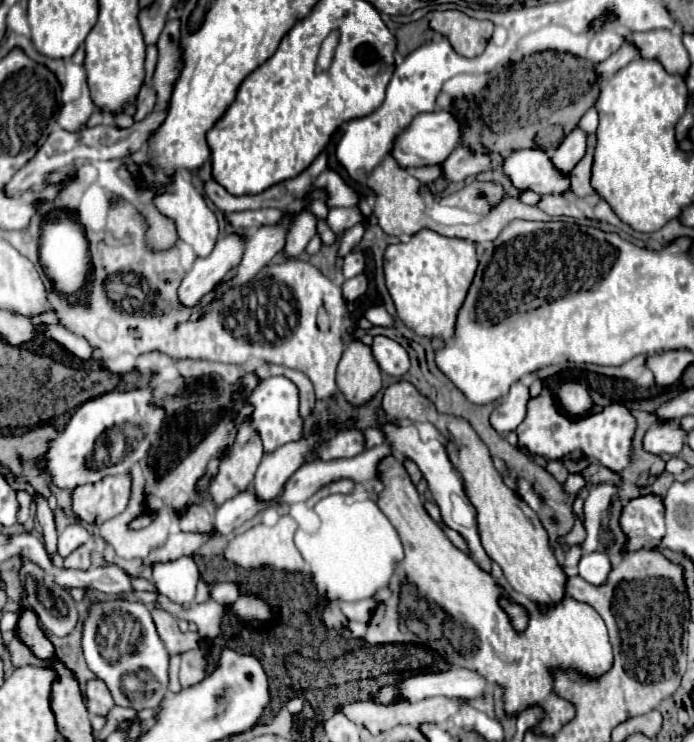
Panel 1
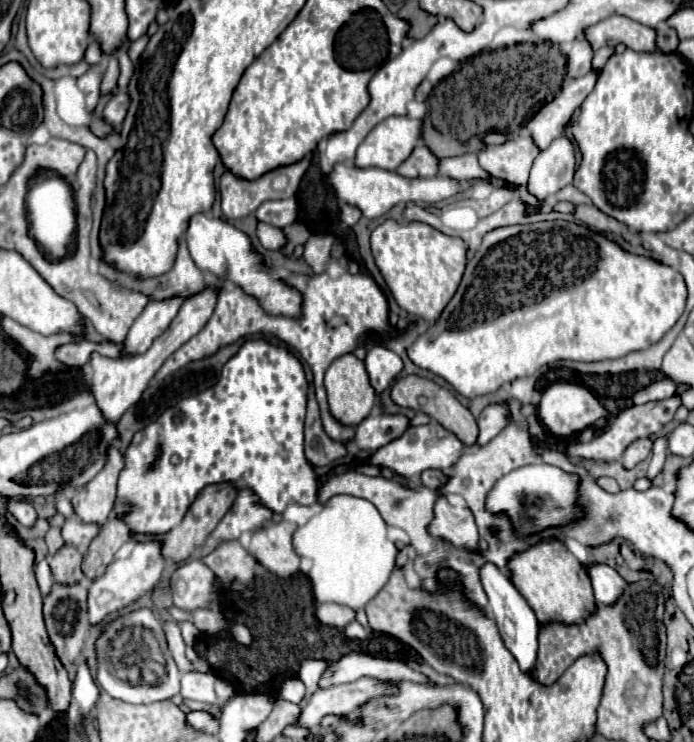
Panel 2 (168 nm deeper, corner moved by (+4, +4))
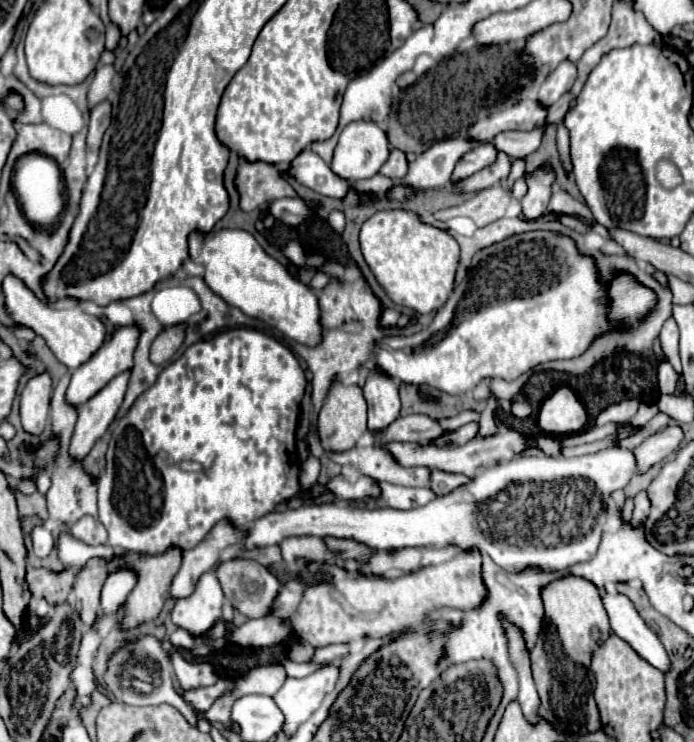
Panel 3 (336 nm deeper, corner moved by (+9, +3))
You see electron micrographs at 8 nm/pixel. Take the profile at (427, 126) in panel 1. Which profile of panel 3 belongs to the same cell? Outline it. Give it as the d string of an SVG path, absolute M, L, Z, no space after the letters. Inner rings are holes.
M358 120L348 124L340 138L338 144L334 148L334 158L330 162L330 168L336 176L340 176L342 180L362 180L362 178L372 178L374 174L378 174L380 166L386 162L388 158L388 138L386 132L376 126L374 122L366 122L366 120Z

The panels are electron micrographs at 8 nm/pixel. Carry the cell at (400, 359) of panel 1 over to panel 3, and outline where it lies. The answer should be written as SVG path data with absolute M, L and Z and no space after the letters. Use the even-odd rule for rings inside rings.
M370 370L364 384L364 398L368 404L368 430L382 432L400 416L400 396L398 386L392 378Z

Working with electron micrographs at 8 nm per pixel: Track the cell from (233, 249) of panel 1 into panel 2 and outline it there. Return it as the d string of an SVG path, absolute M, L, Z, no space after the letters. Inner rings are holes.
M173 295L163 301L155 301L155 299L149 301L143 313L135 319L133 327L129 329L129 335L123 343L125 345L123 355L145 353L151 347L153 339L159 337L169 327L169 323L175 319L183 301L185 301L183 295Z

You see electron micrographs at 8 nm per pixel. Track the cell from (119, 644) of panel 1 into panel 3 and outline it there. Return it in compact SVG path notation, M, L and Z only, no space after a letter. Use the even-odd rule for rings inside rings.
M144 636L136 644L128 644L126 648L122 648L110 658L108 670L106 670L106 686L120 702L130 706L148 706L148 704L162 704L162 702L170 704L178 708L192 726L196 726L198 720L194 712L184 704L184 700L172 688L170 672L172 672L172 664L168 654L162 650L160 642L152 636Z

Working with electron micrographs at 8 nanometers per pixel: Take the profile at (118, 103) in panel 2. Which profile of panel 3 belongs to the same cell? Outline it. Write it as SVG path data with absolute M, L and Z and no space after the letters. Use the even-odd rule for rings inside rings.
M100 102L96 108L90 112L90 124L88 124L88 138L86 146L88 150L98 150L102 136L110 124L110 102Z

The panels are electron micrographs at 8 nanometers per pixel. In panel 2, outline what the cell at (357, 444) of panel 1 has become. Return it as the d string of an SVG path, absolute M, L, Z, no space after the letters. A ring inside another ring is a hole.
M371 411L367 419L357 425L357 433L353 443L361 451L375 451L381 445L397 439L409 427L409 419L403 415L381 415L379 411Z

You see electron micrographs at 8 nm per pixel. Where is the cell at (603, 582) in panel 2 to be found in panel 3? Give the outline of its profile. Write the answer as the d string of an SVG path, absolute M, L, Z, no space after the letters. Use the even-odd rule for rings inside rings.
M604 594L602 600L614 634L626 640L642 660L648 660L648 664L652 664L656 670L668 674L670 658L658 636L644 624L632 602L624 594Z

